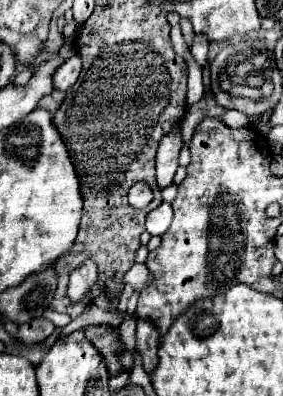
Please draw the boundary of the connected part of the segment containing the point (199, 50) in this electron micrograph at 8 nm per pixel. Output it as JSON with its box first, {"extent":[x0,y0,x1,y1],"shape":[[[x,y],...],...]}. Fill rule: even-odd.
{"extent":[190,36,208,68],"shape":[[[196,36],[190,52],[192,52],[194,60],[204,68],[206,66],[206,56],[208,56],[208,40],[202,40],[202,36]]]}

